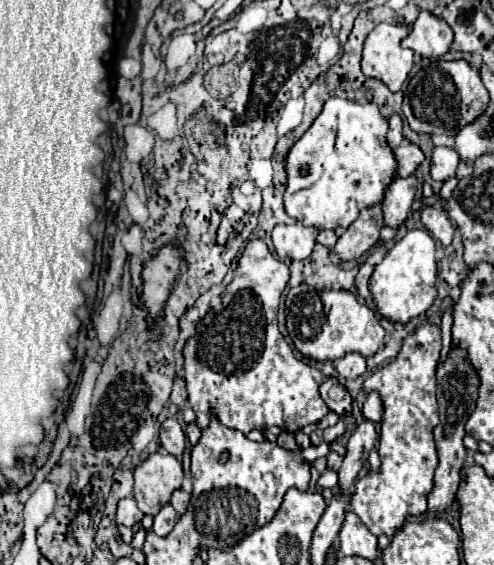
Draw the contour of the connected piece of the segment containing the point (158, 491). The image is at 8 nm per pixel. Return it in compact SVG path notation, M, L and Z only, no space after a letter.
M151 453L135 467L133 497L143 513L157 515L157 511L169 503L171 493L181 487L181 481L183 469L177 457Z

